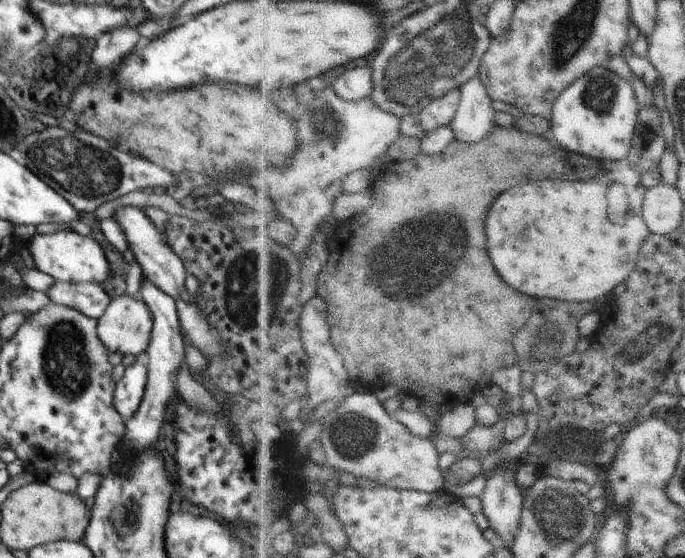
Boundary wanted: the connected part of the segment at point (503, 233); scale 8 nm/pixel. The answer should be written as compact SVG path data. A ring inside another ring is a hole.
M619 168L608 170L594 180L584 182L560 182L560 180L544 180L530 182L508 190L494 204L488 220L486 234L488 235L488 252L502 276L520 292L532 294L536 298L568 300L570 302L594 302L611 296L612 290L626 280L637 270L642 249L650 238L651 230L644 216L645 196L648 187L642 185L642 176L630 169ZM614 184L622 184L630 188L632 212L628 220L634 222L614 224L608 216L608 192Z

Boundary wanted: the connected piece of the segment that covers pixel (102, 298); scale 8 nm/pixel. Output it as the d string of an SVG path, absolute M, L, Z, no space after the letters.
M55 281L46 294L52 303L68 306L98 320L106 310L110 298L96 282Z

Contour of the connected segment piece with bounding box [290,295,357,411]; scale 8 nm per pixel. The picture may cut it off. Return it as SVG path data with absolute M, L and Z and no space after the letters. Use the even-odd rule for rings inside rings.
M320 295L314 296L302 307L292 307L290 319L295 322L302 332L303 343L311 356L311 374L309 378L309 394L307 397L309 410L315 411L317 407L329 400L344 402L348 397L357 393L356 379L351 376L346 366L344 356L338 352L332 340L330 324L330 306Z

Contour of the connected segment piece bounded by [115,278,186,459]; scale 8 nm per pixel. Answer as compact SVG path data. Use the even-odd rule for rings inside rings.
M145 278L141 282L139 290L153 318L150 342L144 352L147 383L138 412L135 412L132 418L123 420L125 422L126 434L124 434L122 442L119 441L115 448L118 459L124 458L120 454L120 448L130 450L130 452L138 452L138 450L142 450L146 446L154 446L158 442L160 430L162 430L162 424L164 424L166 408L168 408L170 400L176 396L176 378L178 378L178 370L180 370L182 360L185 358L184 354L186 354L175 300L165 292L158 290L155 284L148 282Z

